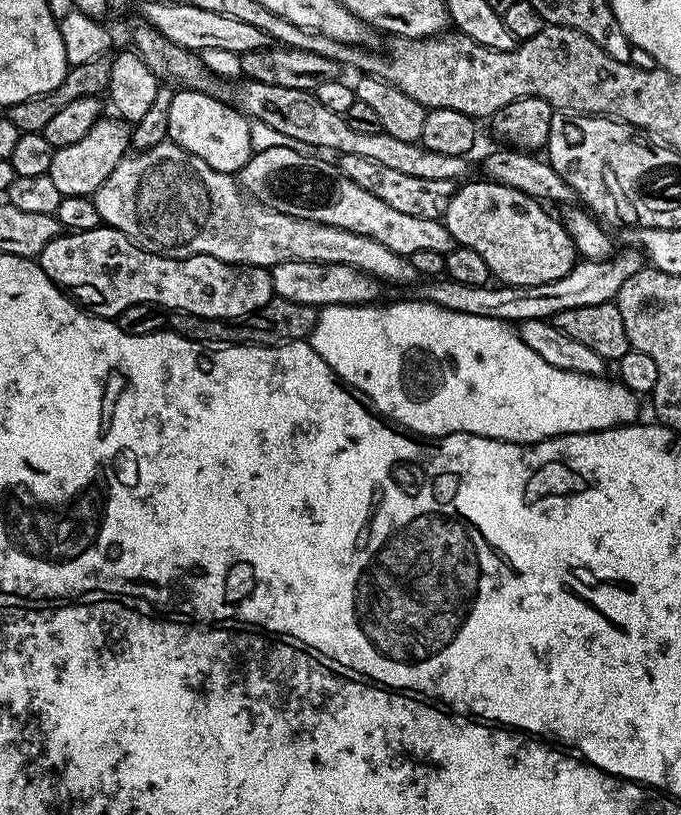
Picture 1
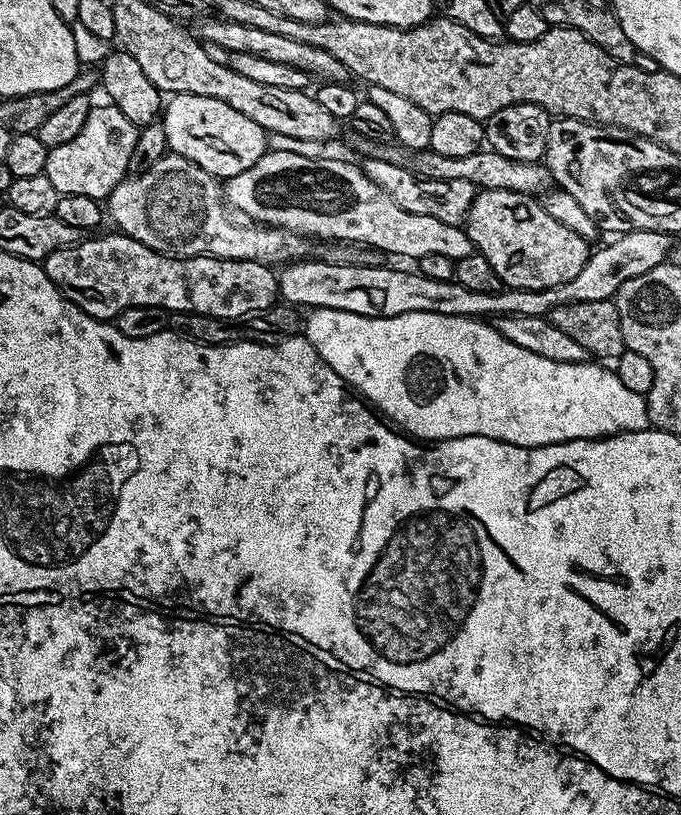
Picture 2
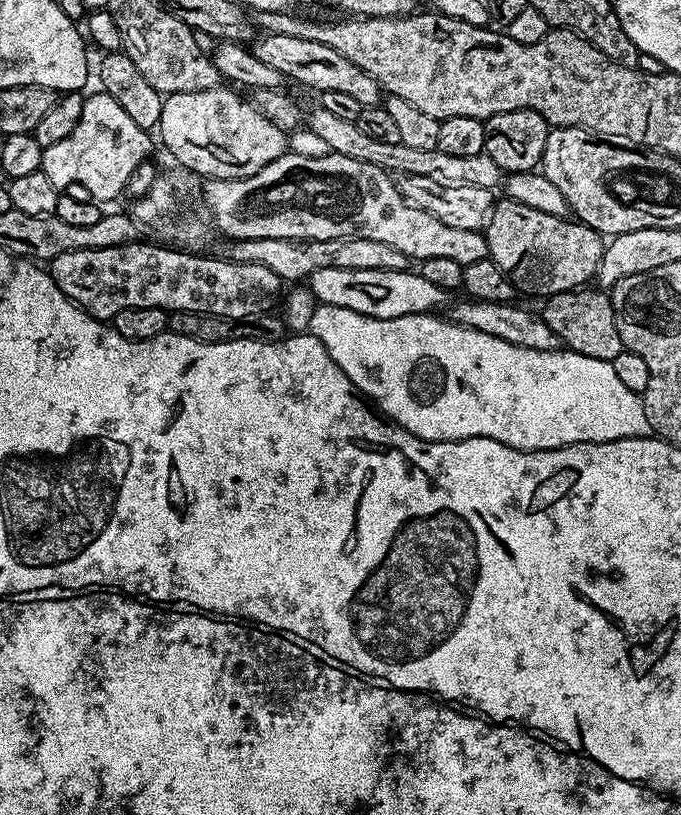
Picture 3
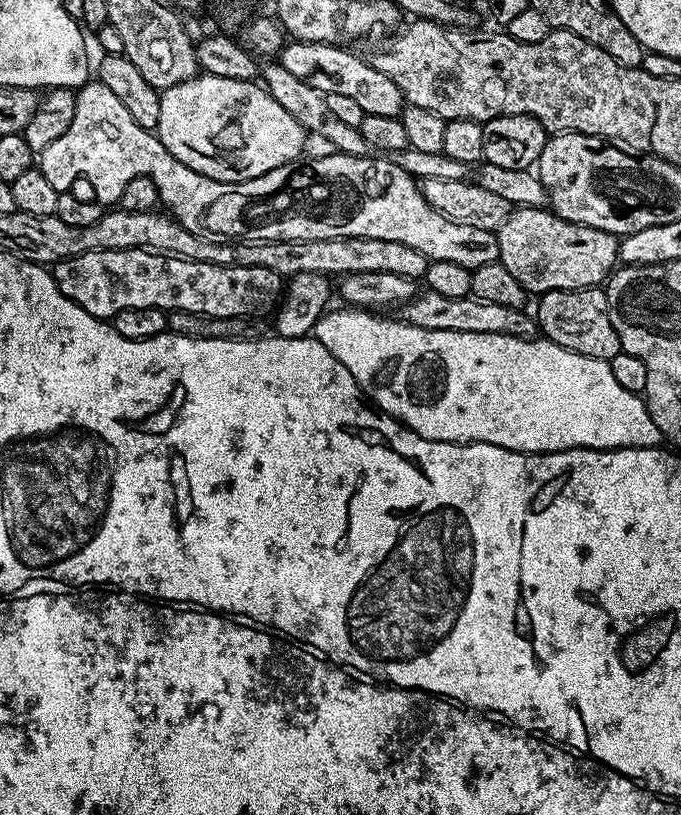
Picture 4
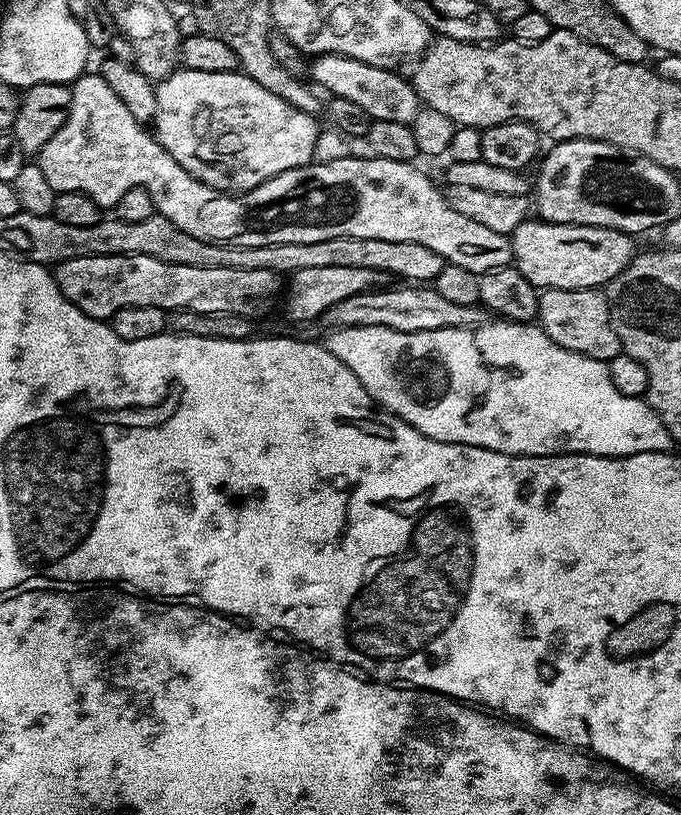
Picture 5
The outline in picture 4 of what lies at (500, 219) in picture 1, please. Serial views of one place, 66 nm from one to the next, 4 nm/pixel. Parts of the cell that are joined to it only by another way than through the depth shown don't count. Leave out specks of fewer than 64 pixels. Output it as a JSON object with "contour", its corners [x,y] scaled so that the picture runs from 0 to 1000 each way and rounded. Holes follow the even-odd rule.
{"contour":[[[758,255],[756,259],[747,264],[746,269],[734,276],[731,281],[731,293],[734,296],[733,323],[740,324],[743,326],[743,331],[749,331],[749,336],[755,336],[755,341],[761,341],[761,346],[767,346],[767,351],[774,356],[774,358],[777,358],[777,361],[791,361],[796,358],[806,358],[808,356],[874,353],[885,350],[906,328],[907,315],[910,313],[910,294],[900,290],[899,286],[891,285],[890,282],[868,280],[859,275],[838,275],[836,270],[828,270],[825,266],[818,265],[809,259],[800,258],[799,255]]]}

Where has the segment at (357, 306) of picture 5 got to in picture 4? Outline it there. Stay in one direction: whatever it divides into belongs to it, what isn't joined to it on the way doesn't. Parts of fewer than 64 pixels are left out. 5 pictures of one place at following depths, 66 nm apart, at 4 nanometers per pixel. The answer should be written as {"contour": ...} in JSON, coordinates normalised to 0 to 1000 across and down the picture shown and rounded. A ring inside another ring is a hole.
{"contour":[[[627,356],[612,357],[605,367],[586,374],[584,388],[602,400],[620,400],[620,405],[673,405],[678,410],[749,410],[750,412],[786,413],[790,399],[769,378],[730,375],[725,371],[708,371],[698,363],[653,366]]]}

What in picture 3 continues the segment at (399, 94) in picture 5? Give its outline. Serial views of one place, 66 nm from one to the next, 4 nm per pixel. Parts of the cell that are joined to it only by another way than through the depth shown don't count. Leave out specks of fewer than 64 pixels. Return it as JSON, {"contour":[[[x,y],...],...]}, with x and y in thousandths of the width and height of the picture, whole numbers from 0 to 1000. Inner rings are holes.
{"contour":[[[395,39],[382,44],[369,55],[373,71],[382,72],[389,81],[408,86],[424,99],[436,98],[446,108],[460,108],[464,115],[473,113],[495,113],[514,115],[536,133],[551,133],[559,126],[561,109],[558,103],[535,86],[526,86],[520,76],[502,71],[496,61],[485,61],[485,56],[473,56],[473,52],[455,52],[455,47],[426,47],[426,42],[402,42]]]}

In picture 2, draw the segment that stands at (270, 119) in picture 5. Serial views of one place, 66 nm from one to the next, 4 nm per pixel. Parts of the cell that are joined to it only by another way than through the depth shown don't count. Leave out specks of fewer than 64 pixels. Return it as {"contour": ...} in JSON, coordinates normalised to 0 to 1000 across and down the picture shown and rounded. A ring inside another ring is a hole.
{"contour":[[[257,114],[253,123],[239,129],[238,151],[242,160],[242,174],[254,188],[302,209],[310,216],[333,218],[367,209],[379,194],[385,194],[395,180],[395,168],[379,155],[367,150],[361,140],[332,130],[320,120],[297,120],[297,115]]]}

